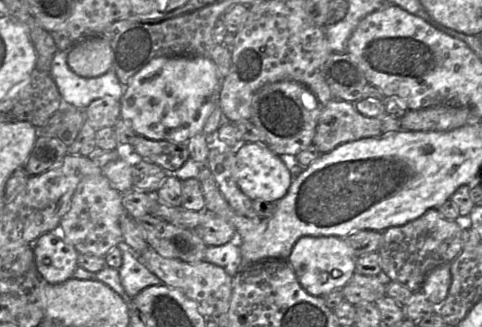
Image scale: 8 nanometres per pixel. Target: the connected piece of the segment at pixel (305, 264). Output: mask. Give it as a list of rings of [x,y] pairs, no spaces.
[[[303,236],[294,244],[286,260],[302,288],[313,296],[324,296],[342,289],[356,272],[357,256],[344,238]]]

